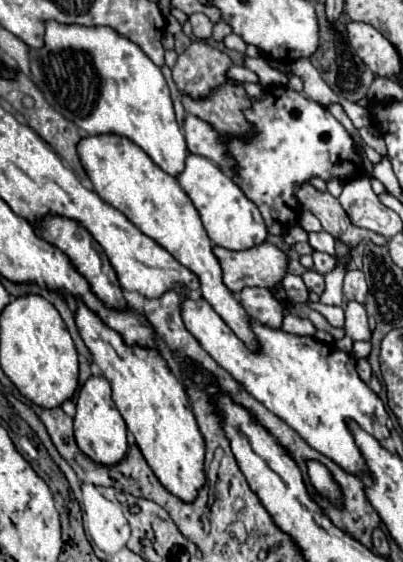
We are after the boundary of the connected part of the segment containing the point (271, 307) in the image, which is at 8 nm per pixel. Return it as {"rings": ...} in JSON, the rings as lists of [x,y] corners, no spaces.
{"rings":[[[269,288],[241,290],[241,304],[253,320],[257,320],[269,328],[281,328],[285,304],[277,302]]]}

